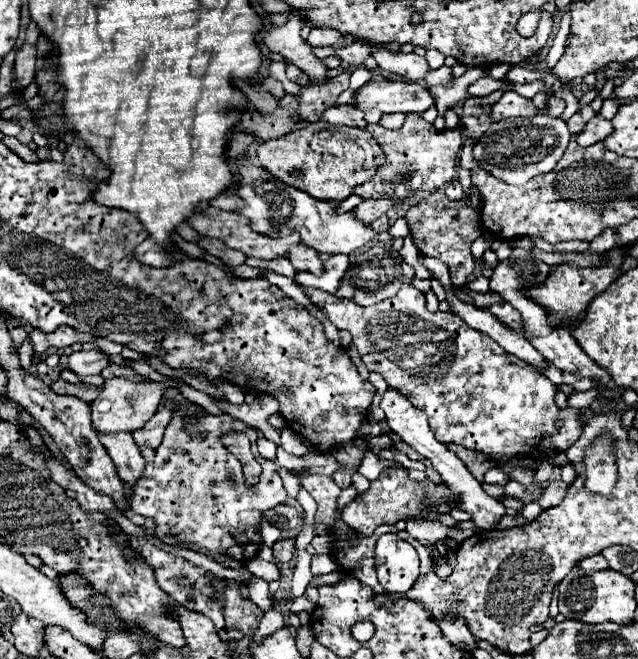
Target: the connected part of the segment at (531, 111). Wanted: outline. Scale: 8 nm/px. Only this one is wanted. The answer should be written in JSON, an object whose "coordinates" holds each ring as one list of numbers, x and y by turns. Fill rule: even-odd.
{"coordinates":[[505,92,499,102,493,104,493,120,505,120,505,118,527,118,527,116,535,116,535,114,547,114,547,106,549,102,545,102,543,108,537,108,531,100,519,96,517,92]]}

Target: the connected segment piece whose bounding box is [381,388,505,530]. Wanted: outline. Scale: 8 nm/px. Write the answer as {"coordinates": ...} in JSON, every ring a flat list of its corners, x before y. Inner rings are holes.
{"coordinates":[[389,388,389,390,385,392,385,396,383,396,383,400,381,400,381,410,385,412,385,418,387,418,389,428,391,428,395,434,399,434,403,442,409,440,409,446,411,446,413,450,417,450,423,458,427,458,427,460,433,464,433,468,435,468,435,470,439,472,439,476,449,484,449,488,451,488,453,492,459,492,459,506,461,506,461,510,465,510,465,512,469,512,469,514,473,516,473,522,477,524,477,528,481,528,481,530,491,530,491,528,495,528,495,524,497,524,497,522,501,520,501,516,505,514,505,506,503,506,501,502,497,502,495,498,491,498,489,494,485,494,483,488,481,488,481,484,473,478,473,474,465,468,465,464,463,464,445,444,441,444,439,440,435,440,435,436,433,436,433,432,431,432,431,428,429,428,427,416,425,416,419,408,415,408,409,400,405,400,405,396,403,396,401,392,397,392,397,390,393,390,393,388]]}

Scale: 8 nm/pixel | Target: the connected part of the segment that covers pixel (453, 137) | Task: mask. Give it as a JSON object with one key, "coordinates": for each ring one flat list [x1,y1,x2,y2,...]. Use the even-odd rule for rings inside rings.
{"coordinates":[[407,116,401,130,387,130,379,124,367,124,373,138,379,142,385,154,385,164,379,166,377,174,359,184,353,194,367,198,393,198,393,200,409,200,421,190,437,190,457,178,459,166,459,150,463,146,461,128,455,130,435,130,433,124,425,122,421,116]]}

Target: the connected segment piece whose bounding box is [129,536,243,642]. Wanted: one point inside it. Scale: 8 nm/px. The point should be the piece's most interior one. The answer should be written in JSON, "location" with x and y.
{"location":[176,576]}

